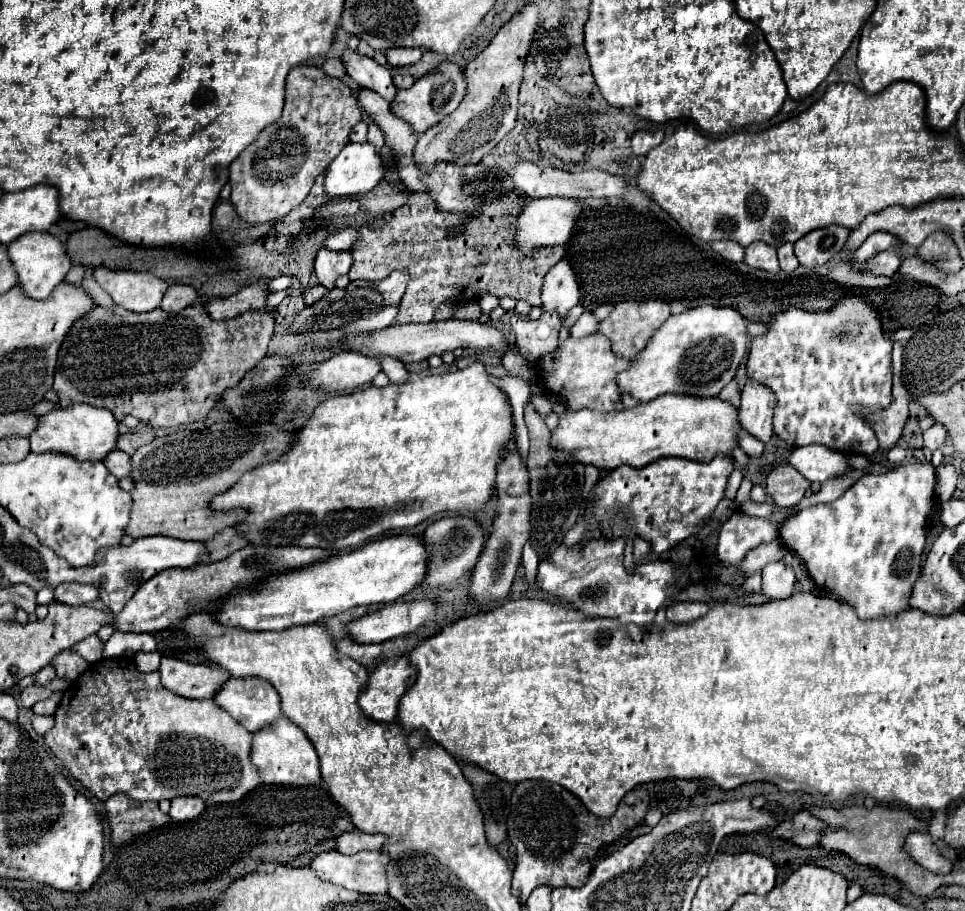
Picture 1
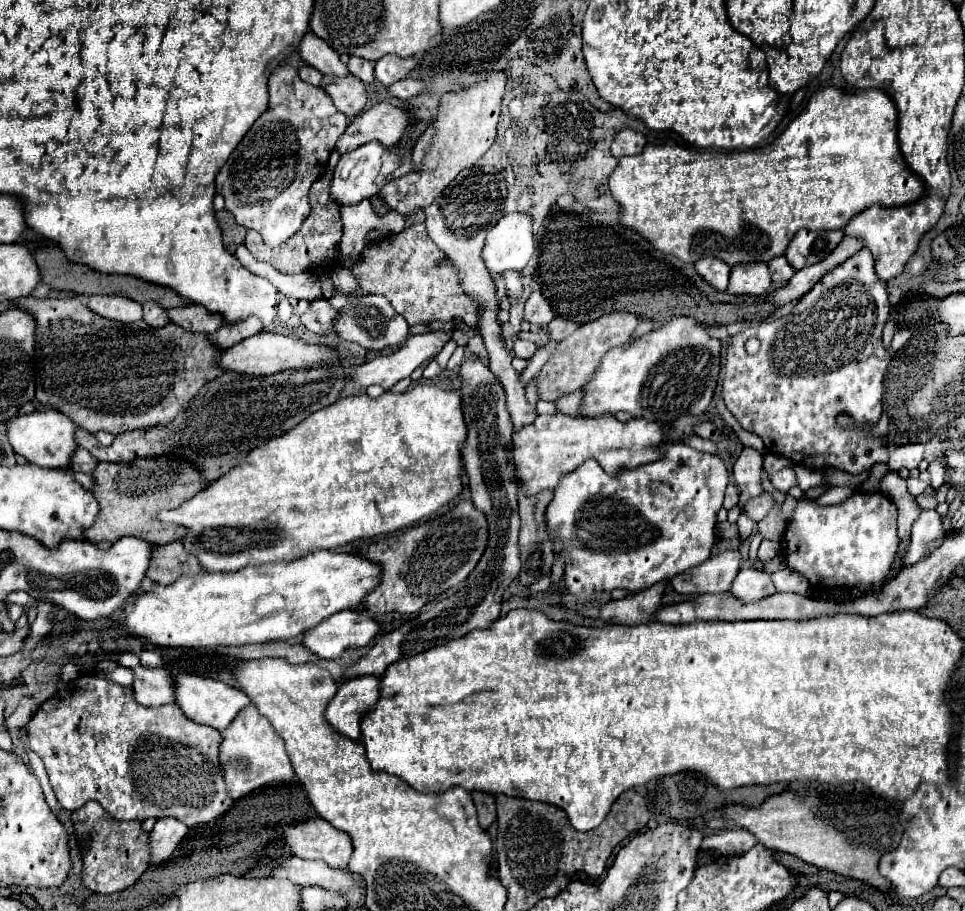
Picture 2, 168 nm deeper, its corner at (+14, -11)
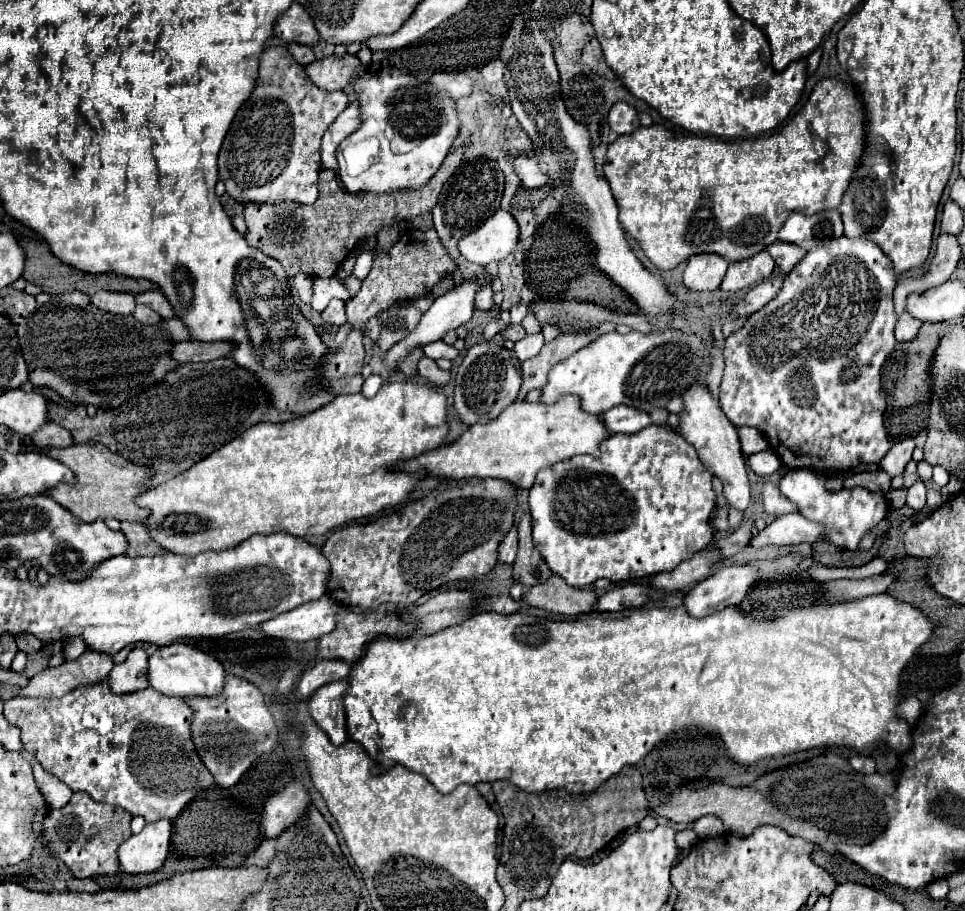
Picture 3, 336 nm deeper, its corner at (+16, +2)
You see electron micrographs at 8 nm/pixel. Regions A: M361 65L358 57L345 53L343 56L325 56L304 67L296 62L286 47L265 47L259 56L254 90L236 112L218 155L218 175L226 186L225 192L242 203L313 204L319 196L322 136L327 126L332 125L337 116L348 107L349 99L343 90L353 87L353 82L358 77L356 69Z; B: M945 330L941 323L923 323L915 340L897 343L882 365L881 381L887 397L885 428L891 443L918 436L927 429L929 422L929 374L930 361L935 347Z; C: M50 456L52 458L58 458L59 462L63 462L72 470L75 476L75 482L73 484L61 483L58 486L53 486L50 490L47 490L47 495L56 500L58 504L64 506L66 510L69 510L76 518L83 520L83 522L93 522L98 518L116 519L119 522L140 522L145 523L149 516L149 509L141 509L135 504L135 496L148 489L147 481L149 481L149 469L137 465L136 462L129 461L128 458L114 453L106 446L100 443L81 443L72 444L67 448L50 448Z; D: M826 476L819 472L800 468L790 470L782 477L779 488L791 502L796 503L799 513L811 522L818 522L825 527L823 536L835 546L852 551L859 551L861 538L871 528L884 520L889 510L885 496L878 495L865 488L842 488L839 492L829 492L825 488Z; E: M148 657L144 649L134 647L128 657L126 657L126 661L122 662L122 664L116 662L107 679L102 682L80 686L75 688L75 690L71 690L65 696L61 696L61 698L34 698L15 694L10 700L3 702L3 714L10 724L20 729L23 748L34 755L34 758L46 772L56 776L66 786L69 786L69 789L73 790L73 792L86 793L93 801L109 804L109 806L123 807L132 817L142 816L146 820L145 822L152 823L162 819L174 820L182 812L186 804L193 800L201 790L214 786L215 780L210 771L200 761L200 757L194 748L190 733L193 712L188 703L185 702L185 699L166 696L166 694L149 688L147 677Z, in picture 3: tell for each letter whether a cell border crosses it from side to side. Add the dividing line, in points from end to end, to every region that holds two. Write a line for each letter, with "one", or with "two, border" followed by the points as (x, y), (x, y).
A: two, border (305, 67), (307, 76), (322, 89), (340, 89), (342, 91)
B: one
C: one
D: one
E: two, border (107, 679), (107, 685), (114, 693), (127, 693), (146, 686), (148, 687)

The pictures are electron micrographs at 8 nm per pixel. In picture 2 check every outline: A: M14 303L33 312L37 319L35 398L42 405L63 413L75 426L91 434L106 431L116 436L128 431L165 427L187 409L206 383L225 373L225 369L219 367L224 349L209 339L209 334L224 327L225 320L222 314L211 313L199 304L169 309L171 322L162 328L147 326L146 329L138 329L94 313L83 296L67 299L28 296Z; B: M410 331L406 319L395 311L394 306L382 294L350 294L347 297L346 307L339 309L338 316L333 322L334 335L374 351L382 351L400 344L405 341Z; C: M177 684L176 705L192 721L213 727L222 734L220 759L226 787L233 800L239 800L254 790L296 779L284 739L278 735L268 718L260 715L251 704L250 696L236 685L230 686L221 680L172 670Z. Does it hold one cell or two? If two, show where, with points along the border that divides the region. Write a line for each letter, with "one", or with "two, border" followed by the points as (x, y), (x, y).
A: two, border (171, 322), (182, 326), (186, 330), (208, 334)
B: one
C: two, border (251, 705), (246, 706), (221, 732)

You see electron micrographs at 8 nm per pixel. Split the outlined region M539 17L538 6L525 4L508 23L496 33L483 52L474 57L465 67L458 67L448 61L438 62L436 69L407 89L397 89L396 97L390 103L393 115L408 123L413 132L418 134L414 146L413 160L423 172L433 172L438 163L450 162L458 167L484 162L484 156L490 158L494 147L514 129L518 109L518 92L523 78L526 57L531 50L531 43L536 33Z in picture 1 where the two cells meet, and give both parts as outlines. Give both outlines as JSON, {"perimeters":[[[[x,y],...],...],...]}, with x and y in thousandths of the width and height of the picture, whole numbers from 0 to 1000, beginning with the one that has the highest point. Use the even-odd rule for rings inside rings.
{"perimeters":[[[[544,4],[526,25],[514,36],[501,57],[480,74],[482,102],[467,125],[433,147],[428,176],[438,189],[449,189],[454,179],[466,178],[475,183],[502,178],[512,161],[533,142],[537,120],[537,101],[542,86],[545,63],[555,36],[558,7]]],[[[464,67],[454,68],[452,76],[435,87],[422,98],[411,98],[410,106],[404,113],[407,126],[423,135],[428,145],[436,147],[450,138],[460,128],[467,125],[479,111],[482,102],[482,83],[480,74]]]]}

